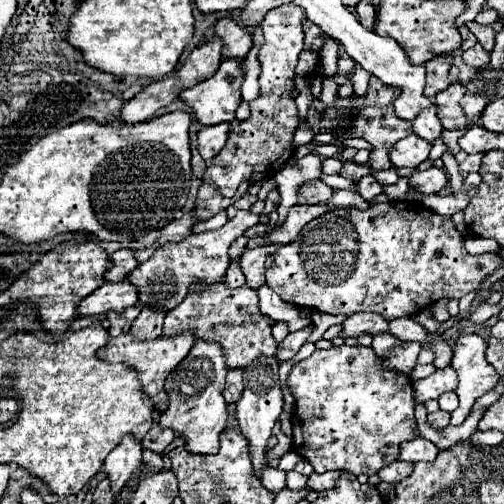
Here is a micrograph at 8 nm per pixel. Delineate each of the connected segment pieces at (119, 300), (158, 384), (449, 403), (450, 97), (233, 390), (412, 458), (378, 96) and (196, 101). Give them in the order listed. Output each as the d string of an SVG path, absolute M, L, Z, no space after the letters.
M127 280L119 284L109 284L105 282L103 288L97 288L79 304L79 316L99 316L107 314L109 310L113 312L123 312L129 306L137 304L137 288L131 286Z
M191 332L179 334L175 338L157 338L157 340L149 340L149 342L139 342L135 340L131 334L121 334L117 338L111 338L107 342L105 348L99 350L99 360L107 360L107 362L123 362L129 368L133 368L139 376L141 388L143 392L151 398L155 410L163 410L167 404L167 392L163 388L165 378L173 372L173 368L189 354L191 346L195 342L195 336L191 336Z
M445 392L443 396L439 396L439 406L441 410L447 410L447 412L453 412L457 408L459 400L457 400L457 394L455 392Z
M455 82L451 84L449 88L441 90L435 94L435 104L437 104L437 116L443 124L443 128L447 130L459 130L459 128L465 128L465 114L459 106L459 100L463 98L465 94L465 86Z
M231 370L227 374L227 386L223 390L223 398L227 404L237 404L241 392L243 392L243 380L241 380L243 370Z
M413 438L409 442L403 442L401 444L401 454L399 454L399 460L407 460L407 462L433 462L435 456L439 454L439 448L425 440L425 438Z
M371 76L369 86L367 86L367 94L363 98L353 96L353 108L357 108L357 116L355 116L355 112L345 112L345 118L349 118L349 124L341 128L343 132L339 132L339 136L341 138L365 138L371 144L369 166L373 170L391 168L387 152L397 140L411 134L411 122L405 122L405 120L395 116L391 92L387 92L387 88L383 88L383 82L379 82L379 78L375 78L375 76Z
M225 60L221 64L221 68L215 72L215 76L211 76L209 80L203 80L199 84L195 84L193 88L187 88L179 94L179 98L195 112L195 120L203 126L215 126L221 122L233 122L235 120L235 110L241 102L241 88L243 82L243 70L241 70L241 62L239 60Z

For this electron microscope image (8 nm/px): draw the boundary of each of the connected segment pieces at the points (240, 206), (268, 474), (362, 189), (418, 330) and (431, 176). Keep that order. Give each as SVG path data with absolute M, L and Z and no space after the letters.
M245 194L241 200L237 200L237 202L233 202L229 208L227 208L227 216L231 218L237 210L249 210L251 206L253 206L253 198L255 196L251 196L251 194Z
M267 466L262 472L261 482L265 488L274 494L285 487L286 472Z
M363 176L357 182L357 186L359 186L359 194L363 196L363 200L371 200L383 192L383 186L373 176Z
M397 318L389 322L389 332L403 342L425 342L427 330L413 318Z
M429 168L425 172L421 170L415 170L411 176L409 176L409 186L415 190L417 194L417 200L423 200L425 196L431 196L431 194L437 194L441 188L445 188L447 184L447 174L443 168Z

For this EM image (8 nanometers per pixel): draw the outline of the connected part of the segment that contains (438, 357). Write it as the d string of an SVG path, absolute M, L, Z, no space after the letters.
M437 332L429 334L427 346L435 352L435 360L433 360L433 366L435 366L435 368L445 368L445 366L449 366L451 358L453 358L453 350L451 350L451 346L443 340L441 334L437 334Z

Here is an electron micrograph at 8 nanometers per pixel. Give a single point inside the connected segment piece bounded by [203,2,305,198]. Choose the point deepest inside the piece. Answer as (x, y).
(258, 147)

